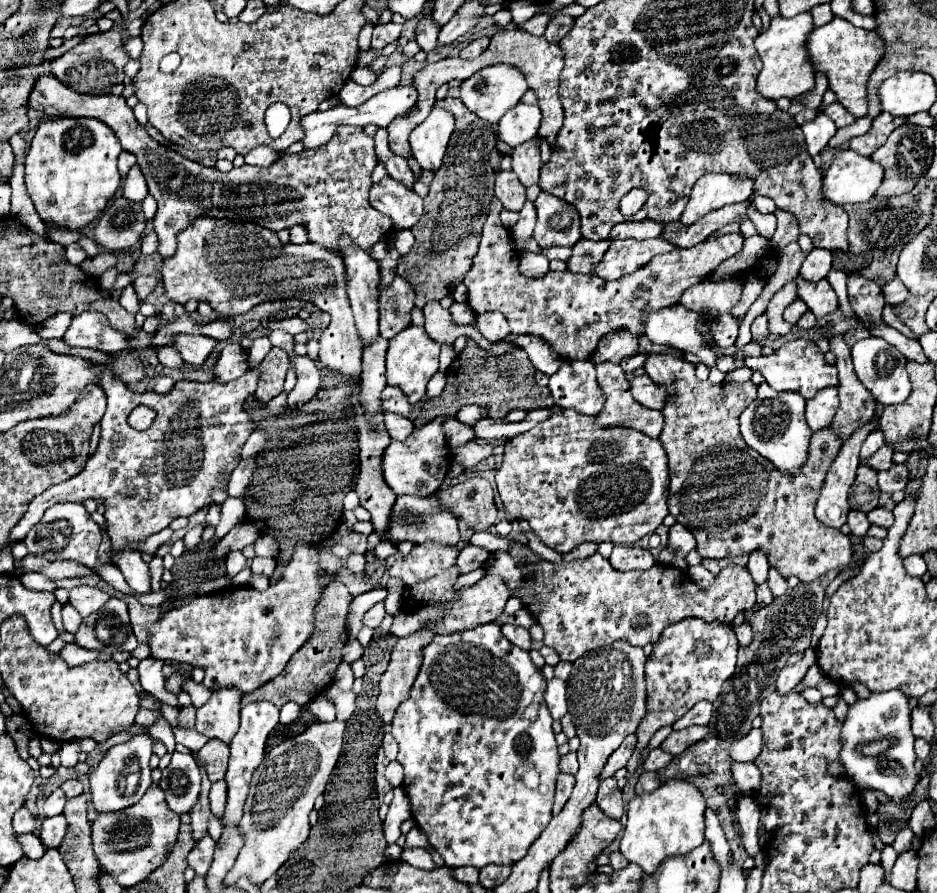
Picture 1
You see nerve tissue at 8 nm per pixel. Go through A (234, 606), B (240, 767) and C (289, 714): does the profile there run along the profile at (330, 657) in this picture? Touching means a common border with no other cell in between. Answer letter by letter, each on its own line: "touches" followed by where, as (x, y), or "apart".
A: touches (296, 651)
B: touches (262, 700)
C: touches (291, 702)

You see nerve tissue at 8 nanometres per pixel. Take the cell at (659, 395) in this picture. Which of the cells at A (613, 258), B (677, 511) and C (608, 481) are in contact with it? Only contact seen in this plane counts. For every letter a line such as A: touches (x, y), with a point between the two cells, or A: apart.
A: apart
B: touches (657, 385)
C: apart

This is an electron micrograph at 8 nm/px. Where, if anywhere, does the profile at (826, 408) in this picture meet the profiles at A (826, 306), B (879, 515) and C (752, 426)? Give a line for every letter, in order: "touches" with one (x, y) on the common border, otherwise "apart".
A: apart
B: apart
C: touches (805, 418)

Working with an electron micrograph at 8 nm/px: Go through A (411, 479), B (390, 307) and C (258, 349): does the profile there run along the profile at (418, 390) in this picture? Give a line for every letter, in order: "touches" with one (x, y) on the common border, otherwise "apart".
A: apart
B: touches (400, 331)
C: apart

